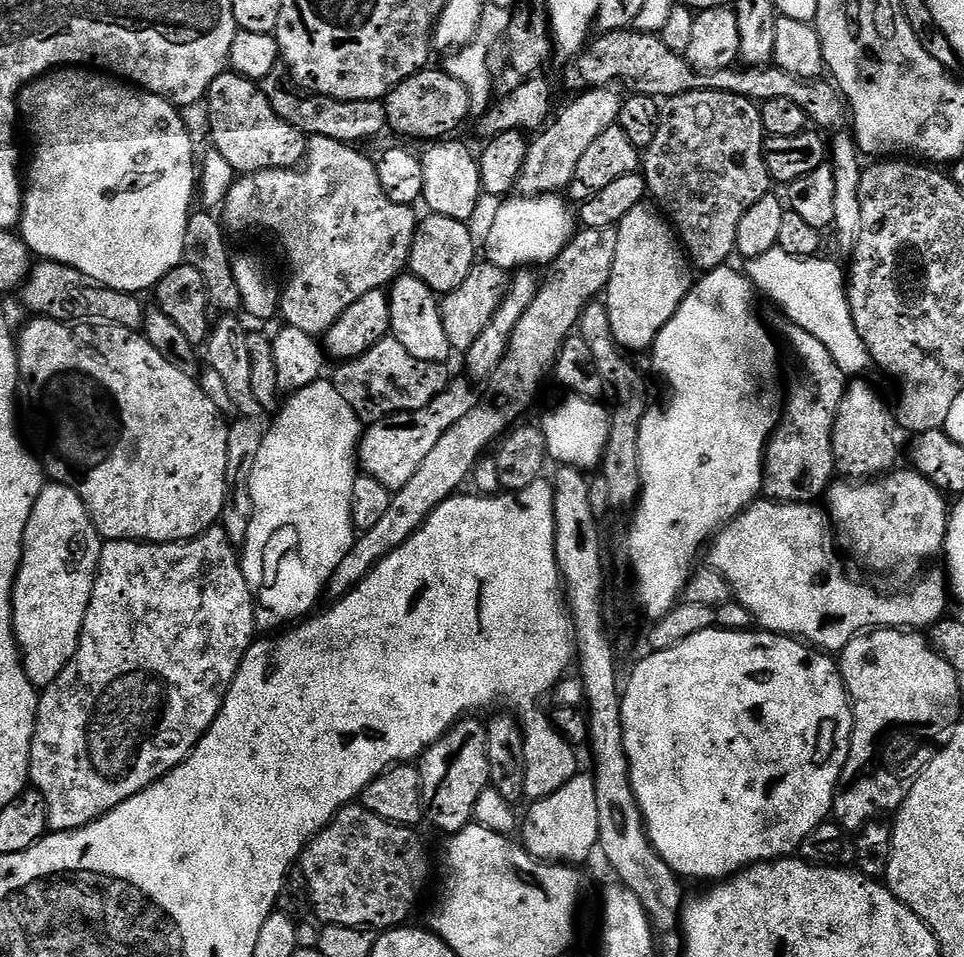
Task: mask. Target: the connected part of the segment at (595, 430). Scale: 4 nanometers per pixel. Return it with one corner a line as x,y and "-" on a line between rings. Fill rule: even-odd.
575,394
567,397
553,412
544,416
542,431
546,438
548,455
560,466
581,470
599,469
604,459
604,451
610,438
612,418
609,409
603,408
595,399

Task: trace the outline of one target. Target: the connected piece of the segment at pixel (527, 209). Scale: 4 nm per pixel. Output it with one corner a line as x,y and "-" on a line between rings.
549,194
546,196
522,196
517,195
515,197
516,200
512,200
513,198
508,198
503,201
504,204
501,206
500,209
496,212
496,217
492,220
492,225
488,228
488,256
486,256
487,263
493,264
494,266
498,266
499,268
503,268
505,270
524,270
527,269
529,266
536,266
532,264
541,264
541,266
547,266
552,263
552,260
558,253
561,252
563,248
565,248
568,244
568,241
572,239
574,235
574,227
572,228
572,220
574,224
574,212
567,208
564,205
565,197
560,194

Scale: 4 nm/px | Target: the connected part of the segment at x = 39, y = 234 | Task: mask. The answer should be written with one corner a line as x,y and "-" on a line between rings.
68,66
63,70
53,71
51,74
42,76
38,80
32,81
18,97
18,112
21,117
28,119
28,128
32,131
32,136
36,139
36,149
32,152
32,161
27,161
26,164
26,187
24,189
24,215
18,225
19,235
23,236
28,251
32,253
33,257
40,260
53,260
59,264
70,266
74,270
78,270
82,274
89,276
96,284
101,284
107,288
114,290
122,290
123,292
135,292
137,294
144,294
144,291
155,289
156,283
166,274
170,274
170,270
174,270
184,260
184,239
186,238
186,222
188,221
190,213
193,211
194,197
198,192
198,156
195,156
194,146
190,142
190,134
186,130
186,126
182,122
180,112
177,105
173,104
171,100
163,100
160,96
155,96
153,92
145,92
127,82
121,82
119,79
113,78
108,74
97,74
92,70
77,70
75,67

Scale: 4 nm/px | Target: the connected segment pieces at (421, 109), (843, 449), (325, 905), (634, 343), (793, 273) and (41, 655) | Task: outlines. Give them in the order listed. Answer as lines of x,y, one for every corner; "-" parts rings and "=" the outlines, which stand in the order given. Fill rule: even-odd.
446,70
432,71
416,72
388,93
384,100
384,109
388,115
388,128
391,131
396,131
400,136
409,136
412,140
440,142
445,138
451,137
448,136
451,132
458,131
463,126
464,119
469,119
472,110
472,95
466,90
466,86
462,86
462,82
458,82
458,78
454,78
=
864,378
847,385
844,397
836,411
836,421
832,431
832,449
839,475
859,482
869,478
879,478
895,469
896,432
898,425
893,409
888,408
880,392
=
353,802
347,804
342,811
337,812
334,819
318,833
313,840
308,841
304,851
300,854
298,861
299,871
303,872
308,883
308,898
311,911
316,911
315,919
321,925
337,924
338,926
350,926
351,928
366,928
369,930
391,930
409,923
408,915
416,908
416,903
420,900
420,895
424,892
424,887
428,884
428,852
424,849
424,844
420,841
420,836
416,833
415,827
407,824
395,824
378,814
374,814
363,803
=
651,203
634,206
618,225
618,250
606,289
610,330
621,348
632,354
651,349
662,326
674,318
692,288
692,274
693,265
672,224
=
777,246
768,250
766,254
759,255
758,258
745,261
744,273
753,283
755,291
765,292
788,315
787,319
791,323
814,334
814,338
818,338
818,342
822,342
826,350
830,350
834,362
838,362
844,373
864,374
872,364
872,355
868,353
866,342
862,342
862,334
858,334
858,326
854,326
854,318
850,314
845,269
843,267
840,269
832,260
820,259
819,255
791,256
=
45,483
38,494
38,502
34,502
30,522
26,522
24,553
12,587
12,625
16,644
20,647
20,661
24,663
24,673
38,690
51,686
54,678
66,670
70,658
74,658
78,650
82,622
90,606
96,568
100,565
101,547
102,537
93,526
80,495
68,484

